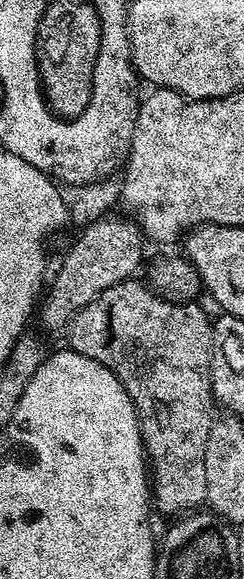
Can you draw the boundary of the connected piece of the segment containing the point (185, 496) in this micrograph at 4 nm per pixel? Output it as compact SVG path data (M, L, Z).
M127 280L115 286L113 290L105 295L106 310L110 313L110 319L107 322L98 322L98 302L89 302L84 308L80 308L80 312L76 312L76 316L70 319L68 323L68 331L70 330L69 349L80 352L84 356L88 356L92 360L96 360L100 364L104 364L104 368L108 368L120 380L120 384L124 384L124 388L128 392L128 396L132 400L134 410L138 413L138 427L142 430L142 444L144 453L148 459L149 469L152 471L152 502L162 514L174 514L173 516L182 516L187 512L194 512L205 503L206 500L206 481L204 480L204 448L208 445L208 432L212 421L212 413L210 409L215 409L214 393L210 391L210 353L212 352L212 318L209 318L204 311L197 305L197 301L189 302L172 302L168 298L162 297L161 294L155 292L145 281Z

